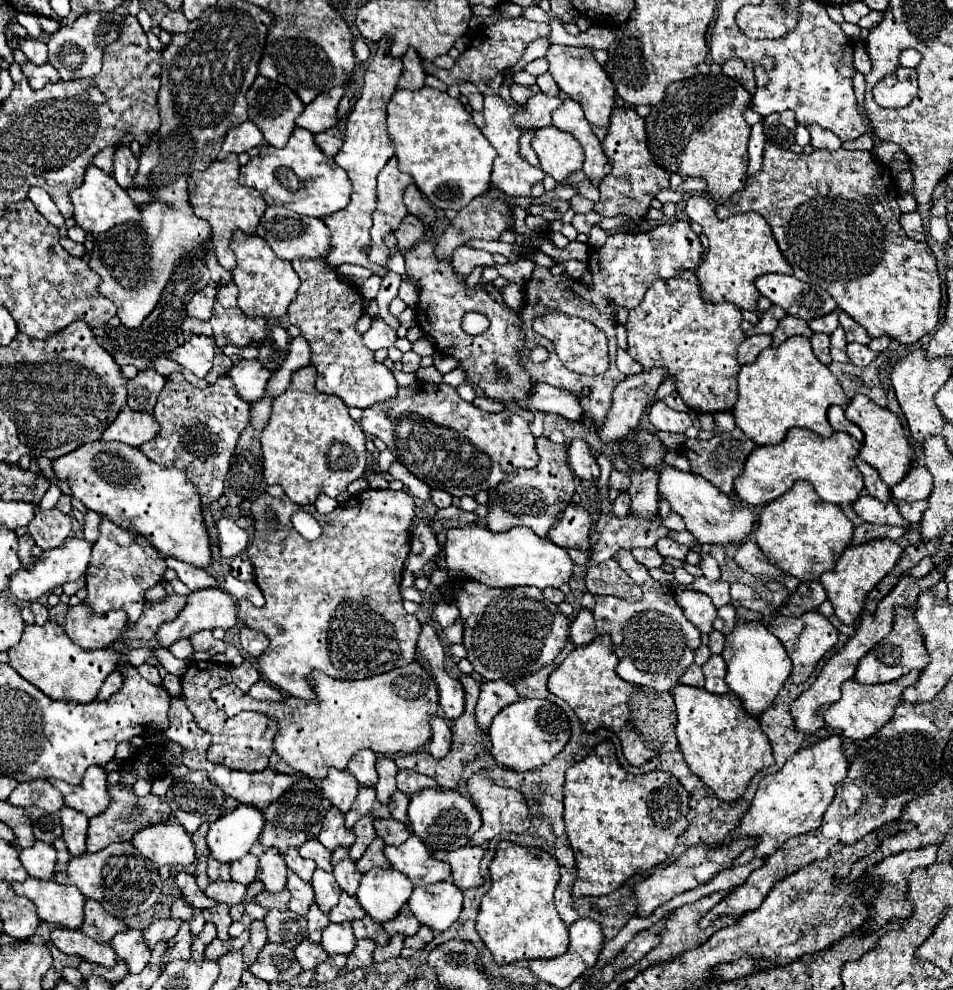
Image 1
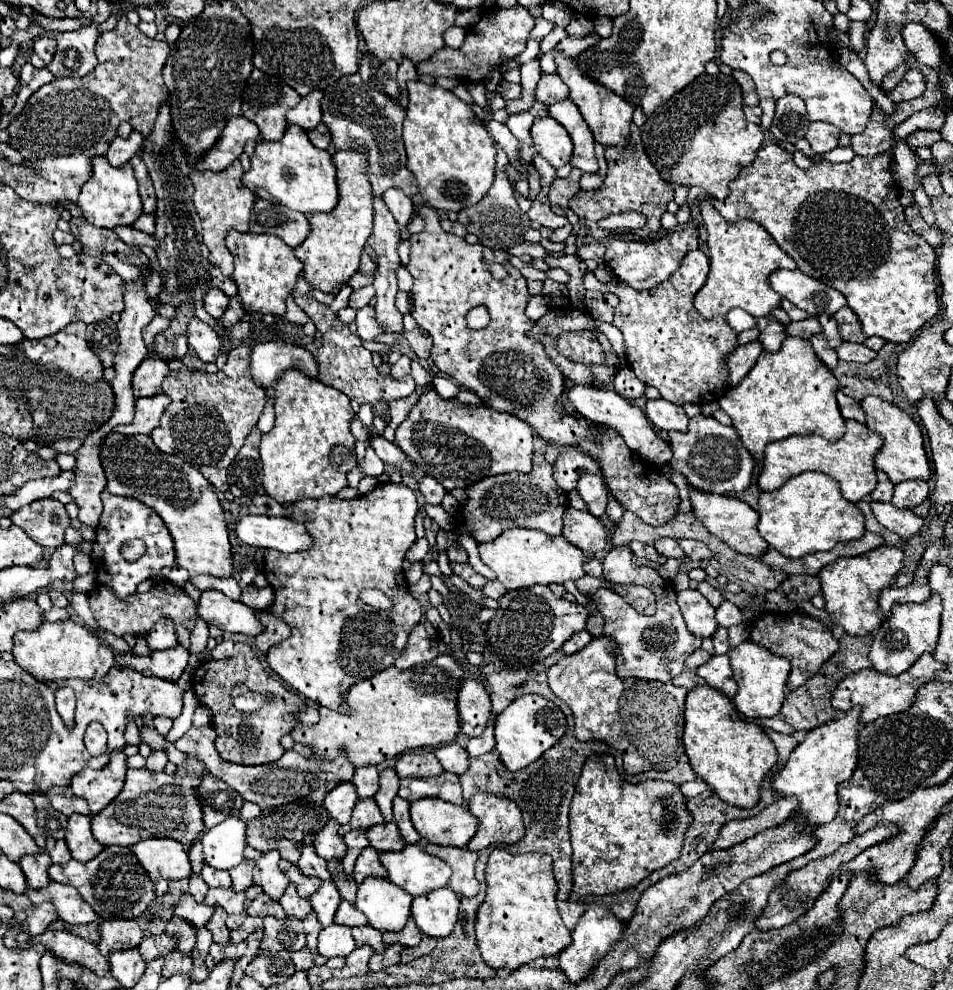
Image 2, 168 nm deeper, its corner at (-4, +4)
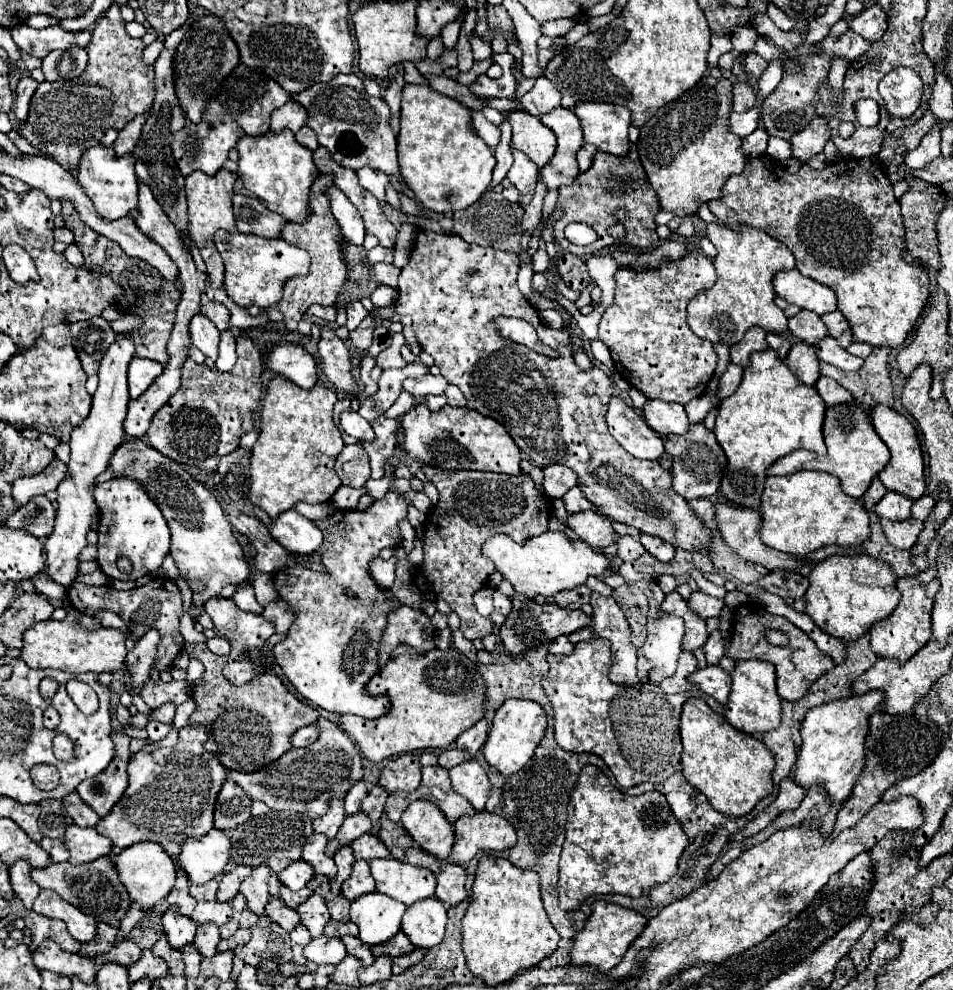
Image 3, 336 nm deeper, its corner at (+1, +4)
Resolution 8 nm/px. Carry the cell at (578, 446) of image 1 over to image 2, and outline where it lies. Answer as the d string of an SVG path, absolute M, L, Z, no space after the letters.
M583 475L583 479L579 479L577 493L585 501L585 507L591 515L595 515L595 517L605 515L609 495L607 495L607 489L603 487L603 479L599 479L599 475Z

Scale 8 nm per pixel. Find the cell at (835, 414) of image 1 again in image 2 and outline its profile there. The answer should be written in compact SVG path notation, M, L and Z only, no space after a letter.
M837 391L837 405L839 405L839 411L841 411L843 419L855 419L859 423L865 423L865 413L863 413L861 405L855 399L851 399L845 393Z

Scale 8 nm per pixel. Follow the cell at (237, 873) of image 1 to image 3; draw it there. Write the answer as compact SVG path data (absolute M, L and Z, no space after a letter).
M236 871L224 873L220 879L220 889L218 889L216 899L218 901L232 901L234 895L238 893L238 887L240 887L240 877L236 875Z

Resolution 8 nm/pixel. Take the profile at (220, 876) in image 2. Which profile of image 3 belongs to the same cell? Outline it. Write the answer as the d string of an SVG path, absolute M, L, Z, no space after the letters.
M212 879L210 883L204 883L204 887L190 887L190 895L194 899L216 899L216 891L218 891L218 881Z

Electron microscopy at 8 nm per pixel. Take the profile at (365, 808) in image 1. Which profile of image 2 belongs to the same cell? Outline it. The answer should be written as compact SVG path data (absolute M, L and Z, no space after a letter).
M361 799L361 801L357 801L357 805L353 809L351 821L339 829L339 835L345 835L351 829L367 831L369 827L379 825L379 823L383 823L383 815L381 815L377 803L373 799Z

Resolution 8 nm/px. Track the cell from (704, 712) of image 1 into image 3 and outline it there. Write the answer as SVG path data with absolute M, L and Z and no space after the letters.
M690 697L682 707L682 773L690 785L708 797L712 807L728 817L742 817L772 793L774 757L770 749L744 731L734 729L724 717L708 707L704 699Z

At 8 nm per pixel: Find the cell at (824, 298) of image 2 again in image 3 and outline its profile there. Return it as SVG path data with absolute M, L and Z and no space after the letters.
M798 269L776 273L774 289L778 297L798 305L800 309L810 309L818 315L836 311L836 293L810 277L804 277Z

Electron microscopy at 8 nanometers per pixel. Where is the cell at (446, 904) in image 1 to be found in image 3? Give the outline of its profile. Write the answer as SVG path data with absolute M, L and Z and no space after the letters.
M438 897L420 899L406 909L402 919L402 931L408 935L414 947L430 949L444 939L446 921L446 907Z

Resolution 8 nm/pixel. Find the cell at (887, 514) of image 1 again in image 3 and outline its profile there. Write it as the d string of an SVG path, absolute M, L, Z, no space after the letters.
M880 519L880 525L882 525L888 541L898 549L910 549L916 543L918 533L922 531L922 521L918 521L918 519L906 519L906 521Z

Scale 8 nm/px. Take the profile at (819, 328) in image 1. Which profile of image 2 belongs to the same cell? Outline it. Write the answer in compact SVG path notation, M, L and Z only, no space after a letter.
M815 317L803 319L803 321L793 321L785 327L785 333L789 337L801 337L801 339L809 339L811 335L819 333L819 321Z

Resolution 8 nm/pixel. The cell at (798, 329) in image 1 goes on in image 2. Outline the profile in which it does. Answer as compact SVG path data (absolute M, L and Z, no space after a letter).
M759 317L757 319L757 329L759 329L759 337L757 341L763 345L765 351L779 351L783 339L787 335L783 335L783 323L775 321L775 319L769 319L769 317Z

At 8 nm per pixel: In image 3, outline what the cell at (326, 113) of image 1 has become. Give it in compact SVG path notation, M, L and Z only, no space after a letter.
M288 101L286 105L282 105L280 109L274 111L272 121L270 121L270 129L272 131L282 131L282 129L290 129L290 131L300 131L306 125L306 109L300 103Z

